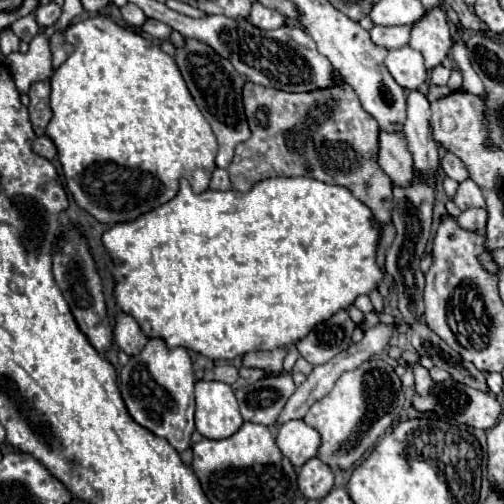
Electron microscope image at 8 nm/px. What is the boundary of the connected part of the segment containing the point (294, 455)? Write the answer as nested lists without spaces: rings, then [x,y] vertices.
[[[293,419],[279,427],[277,445],[281,453],[289,457],[293,467],[299,469],[303,463],[307,463],[311,457],[317,455],[317,449],[321,445],[321,435],[303,419]]]

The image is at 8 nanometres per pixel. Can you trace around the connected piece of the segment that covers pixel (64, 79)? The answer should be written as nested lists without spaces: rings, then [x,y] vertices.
[[[107,13],[69,25],[65,41],[73,47],[73,53],[51,77],[53,117],[47,125],[47,137],[57,147],[63,177],[75,203],[99,223],[115,225],[135,221],[171,201],[177,195],[181,177],[191,183],[193,191],[205,191],[215,169],[217,139],[193,103],[173,57],[143,35],[121,27]]]

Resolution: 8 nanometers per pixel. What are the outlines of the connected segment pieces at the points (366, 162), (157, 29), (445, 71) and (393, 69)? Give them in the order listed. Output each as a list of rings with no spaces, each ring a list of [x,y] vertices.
[[[333,69],[335,83],[325,89],[305,91],[305,93],[287,93],[271,87],[261,87],[257,83],[245,83],[243,87],[243,107],[247,115],[247,123],[251,129],[251,137],[237,145],[235,157],[231,165],[227,167],[233,191],[249,191],[253,183],[267,179],[267,177],[311,177],[319,179],[323,183],[343,185],[349,187],[375,215],[375,219],[383,225],[391,219],[389,207],[393,203],[391,193],[391,179],[385,175],[385,171],[377,163],[377,135],[379,125],[377,121],[361,107],[355,91],[349,83],[341,77],[337,69]]]
[[[147,19],[141,29],[145,33],[149,33],[151,37],[157,37],[157,39],[169,39],[169,33],[171,33],[169,25],[165,25],[161,21],[155,21],[155,19]]]
[[[439,65],[439,67],[435,67],[435,69],[431,71],[431,83],[433,83],[433,85],[447,85],[449,73],[451,73],[449,65]]]
[[[409,45],[389,51],[389,55],[385,57],[385,67],[393,75],[393,79],[407,91],[417,89],[427,79],[423,55]]]

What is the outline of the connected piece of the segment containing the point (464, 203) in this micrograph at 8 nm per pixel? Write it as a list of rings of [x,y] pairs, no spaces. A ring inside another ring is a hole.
[[[467,179],[465,183],[459,183],[459,189],[457,189],[457,195],[453,197],[453,201],[457,203],[457,207],[459,207],[461,211],[471,209],[471,207],[481,207],[481,209],[485,209],[483,193],[481,193],[481,189],[479,189],[471,179]]]

